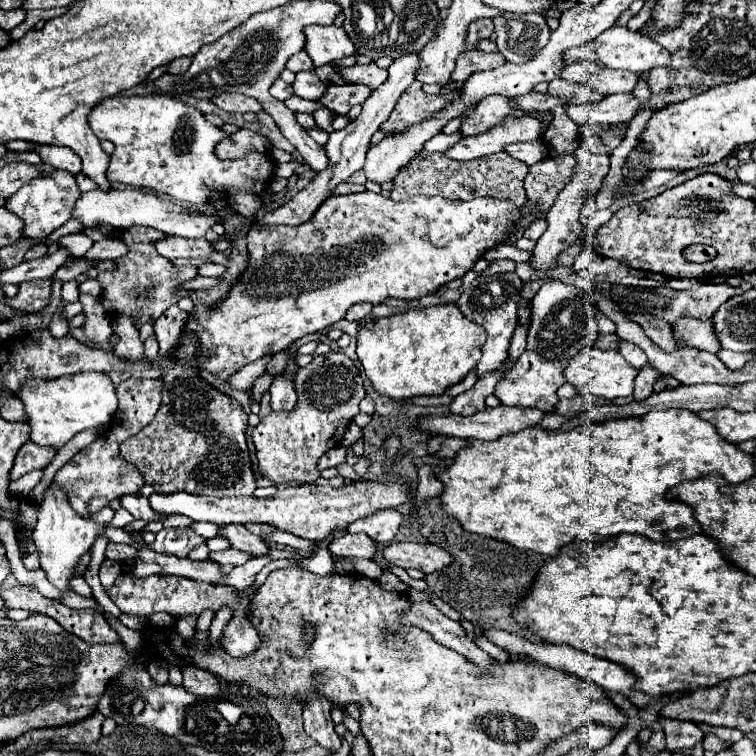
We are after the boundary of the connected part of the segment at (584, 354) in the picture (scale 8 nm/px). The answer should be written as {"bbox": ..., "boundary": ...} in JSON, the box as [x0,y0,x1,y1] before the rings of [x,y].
{"bbox":[564,348,638,400],"boundary":[[[584,348],[580,350],[564,370],[566,380],[582,394],[582,396],[600,396],[612,400],[616,396],[632,396],[634,378],[638,370],[632,368],[618,352],[602,352],[598,348]]]}

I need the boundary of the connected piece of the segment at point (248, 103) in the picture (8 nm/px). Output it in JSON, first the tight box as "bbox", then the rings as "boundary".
{"bbox":[212,94,262,112],"boundary":[[[220,94],[218,98],[212,98],[212,102],[226,110],[226,112],[260,112],[262,106],[258,100],[250,98],[250,96],[244,96],[244,94]]]}

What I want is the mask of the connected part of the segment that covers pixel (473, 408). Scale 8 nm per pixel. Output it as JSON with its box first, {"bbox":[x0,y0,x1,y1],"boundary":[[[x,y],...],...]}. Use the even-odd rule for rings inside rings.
{"bbox":[450,372,502,416],"boundary":[[[496,372],[484,374],[468,392],[454,398],[454,402],[450,404],[450,412],[460,416],[472,416],[482,412],[486,408],[484,400],[494,392],[494,386],[498,380],[502,380],[502,374],[496,374]]]}

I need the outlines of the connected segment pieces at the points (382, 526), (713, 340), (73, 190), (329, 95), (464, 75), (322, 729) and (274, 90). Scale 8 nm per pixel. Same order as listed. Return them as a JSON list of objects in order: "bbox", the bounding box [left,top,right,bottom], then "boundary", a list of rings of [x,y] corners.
[{"bbox":[348,508,402,544],"boundary":[[[384,508],[376,514],[360,518],[348,526],[348,532],[364,532],[380,544],[390,544],[402,524],[402,514],[396,508]]]},{"bbox":[672,320,720,354],"boundary":[[[678,320],[676,324],[672,324],[674,330],[674,338],[676,342],[682,338],[686,340],[688,346],[694,346],[698,350],[706,350],[716,354],[720,350],[720,342],[712,330],[712,322],[706,320]]]},{"bbox":[6,170,80,240],"boundary":[[[54,170],[52,174],[34,178],[34,182],[30,182],[28,186],[22,186],[12,198],[6,200],[6,208],[16,216],[24,218],[22,236],[42,240],[44,236],[48,236],[50,232],[54,232],[56,228],[60,228],[64,222],[70,220],[72,204],[76,202],[78,196],[80,196],[80,190],[76,186],[74,176],[64,170]]]},{"bbox":[322,84,372,114],"boundary":[[[346,84],[346,86],[330,86],[324,96],[322,96],[322,104],[336,112],[336,114],[346,114],[352,106],[356,104],[362,104],[368,96],[372,94],[372,88],[370,86],[364,86],[364,84]]]},{"bbox":[452,50,504,84],"boundary":[[[470,50],[470,52],[462,52],[460,58],[456,60],[456,68],[452,72],[452,82],[460,84],[464,80],[468,80],[474,72],[478,70],[492,70],[498,68],[500,64],[504,64],[504,56],[500,52],[494,54],[486,54],[482,50]]]},{"bbox":[304,694,341,752],"boundary":[[[310,694],[304,704],[304,730],[310,738],[314,738],[320,746],[330,752],[338,752],[341,737],[334,732],[334,722],[330,718],[332,704],[328,698],[320,698],[318,694]]]},{"bbox":[270,80,292,100],"boundary":[[[276,80],[276,82],[272,84],[272,88],[270,88],[270,94],[272,94],[276,100],[286,100],[286,98],[292,96],[292,86],[286,84],[286,82],[282,82],[282,80]]]}]

